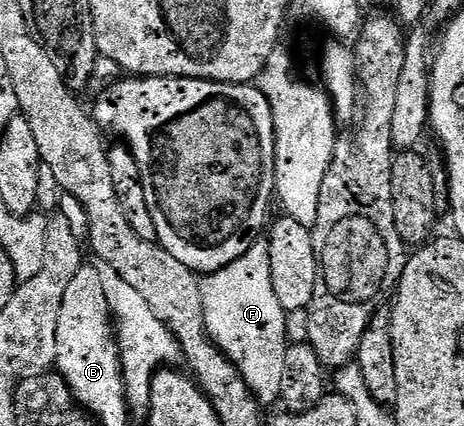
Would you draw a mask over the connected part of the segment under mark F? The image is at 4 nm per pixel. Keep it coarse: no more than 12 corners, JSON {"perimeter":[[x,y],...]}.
{"perimeter":[[268,244],[201,281],[205,326],[262,406],[281,395],[285,308]]}

